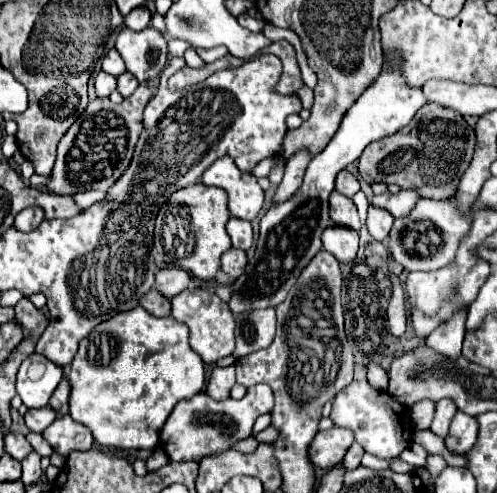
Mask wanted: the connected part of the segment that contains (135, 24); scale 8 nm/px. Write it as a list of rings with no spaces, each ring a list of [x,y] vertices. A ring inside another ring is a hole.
[[[137,6],[133,12],[125,16],[125,26],[131,30],[143,30],[151,22],[151,12],[147,6]]]

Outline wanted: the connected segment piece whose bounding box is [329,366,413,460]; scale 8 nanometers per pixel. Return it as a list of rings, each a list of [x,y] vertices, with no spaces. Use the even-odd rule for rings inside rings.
[[[355,366],[355,378],[343,392],[335,396],[329,418],[335,422],[335,426],[351,428],[355,432],[355,440],[365,448],[365,452],[387,460],[397,458],[409,446],[413,434],[409,408],[401,406],[387,392],[369,386],[365,378],[365,366]]]

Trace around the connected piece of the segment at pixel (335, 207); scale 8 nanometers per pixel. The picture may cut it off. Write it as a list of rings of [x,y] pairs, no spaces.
[[[333,192],[331,198],[329,198],[329,204],[331,204],[329,212],[331,212],[333,224],[347,226],[347,228],[353,228],[353,230],[361,228],[359,214],[357,214],[357,208],[355,208],[355,204],[353,204],[351,198],[345,198],[343,194]]]

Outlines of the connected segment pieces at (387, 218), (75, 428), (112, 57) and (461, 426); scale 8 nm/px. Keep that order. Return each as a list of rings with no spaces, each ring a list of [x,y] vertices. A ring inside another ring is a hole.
[[[369,206],[365,226],[367,226],[369,234],[371,234],[377,242],[383,242],[383,240],[389,236],[389,230],[391,230],[391,226],[393,226],[393,220],[395,220],[395,218],[393,218],[387,210]]]
[[[69,416],[57,418],[51,426],[47,426],[43,432],[43,438],[63,458],[67,458],[69,452],[73,450],[89,450],[93,444],[91,432],[79,422],[73,422],[73,418]]]
[[[109,50],[107,56],[103,58],[103,70],[111,76],[121,76],[125,72],[125,62],[121,58],[121,54],[117,54],[117,50]]]
[[[457,410],[457,414],[453,416],[453,422],[451,422],[451,430],[445,438],[445,444],[451,452],[457,452],[457,454],[465,454],[477,440],[478,436],[478,423],[474,417],[468,414],[461,414]]]

